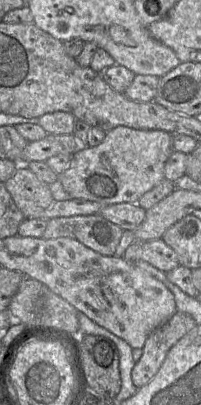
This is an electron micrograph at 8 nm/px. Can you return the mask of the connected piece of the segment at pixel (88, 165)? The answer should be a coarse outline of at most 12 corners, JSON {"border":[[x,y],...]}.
{"border":[[118,126],[80,146],[72,199],[137,204],[165,179],[173,135]]}

